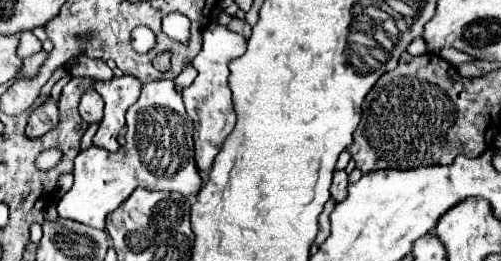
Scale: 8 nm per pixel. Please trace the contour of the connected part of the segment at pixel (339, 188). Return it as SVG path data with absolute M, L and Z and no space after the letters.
M337 170L333 176L333 184L331 184L331 196L341 202L347 196L347 174L345 170Z

